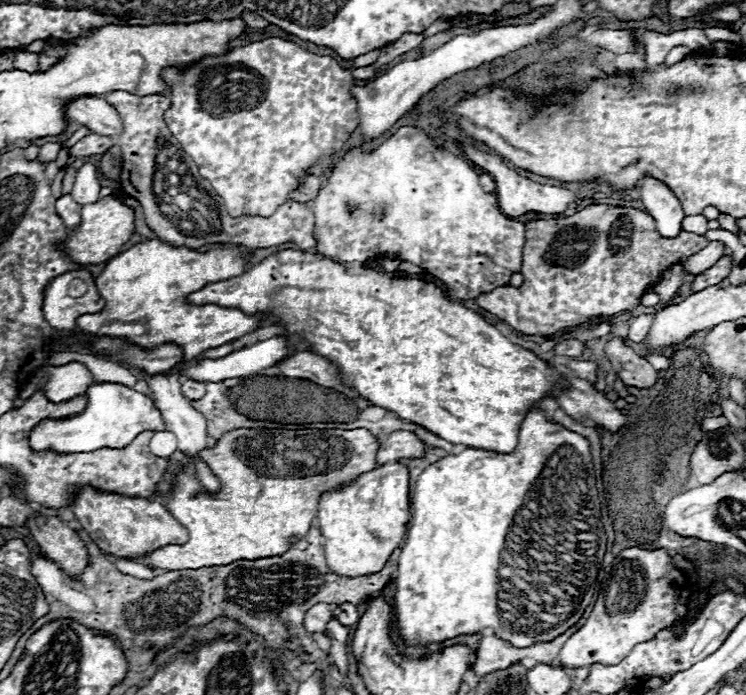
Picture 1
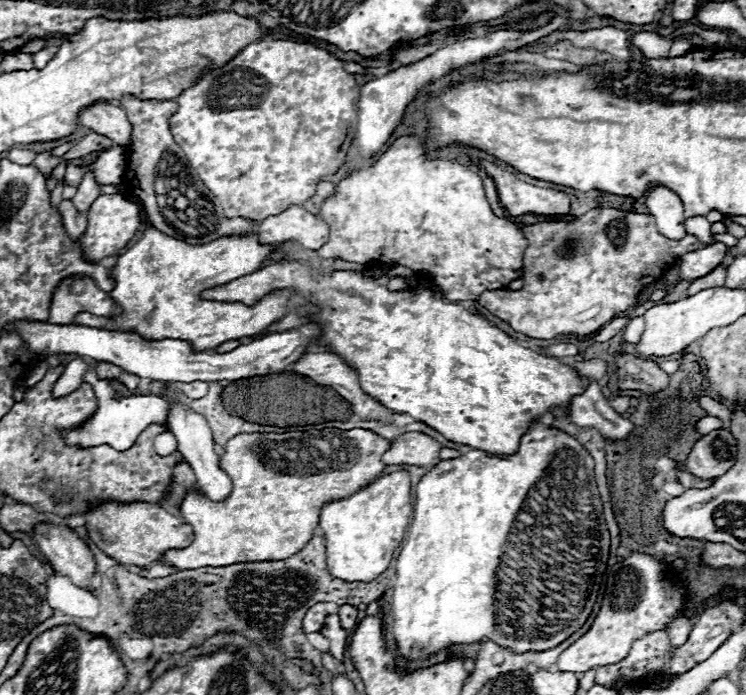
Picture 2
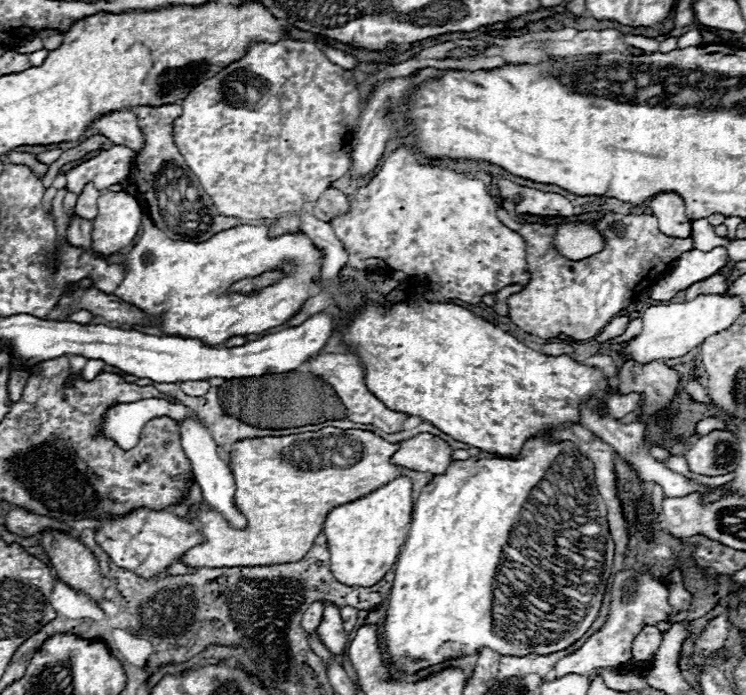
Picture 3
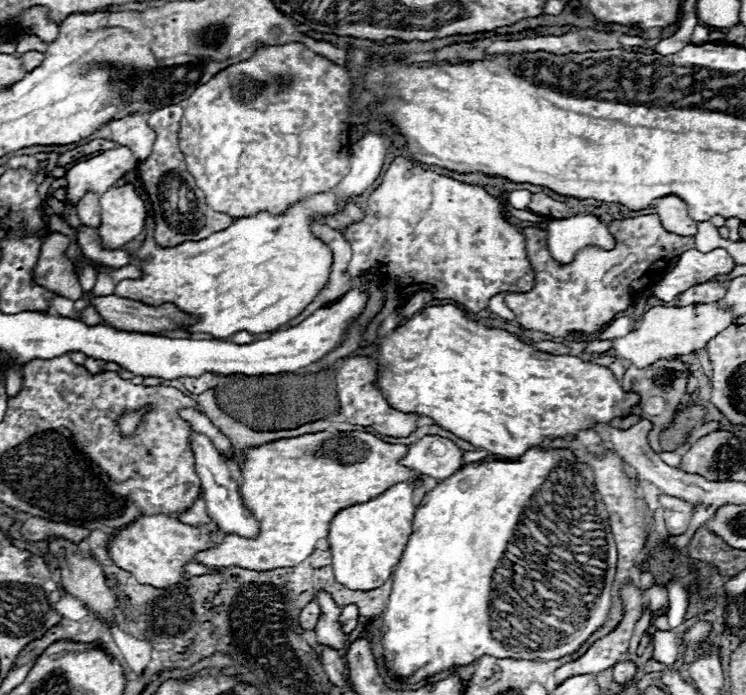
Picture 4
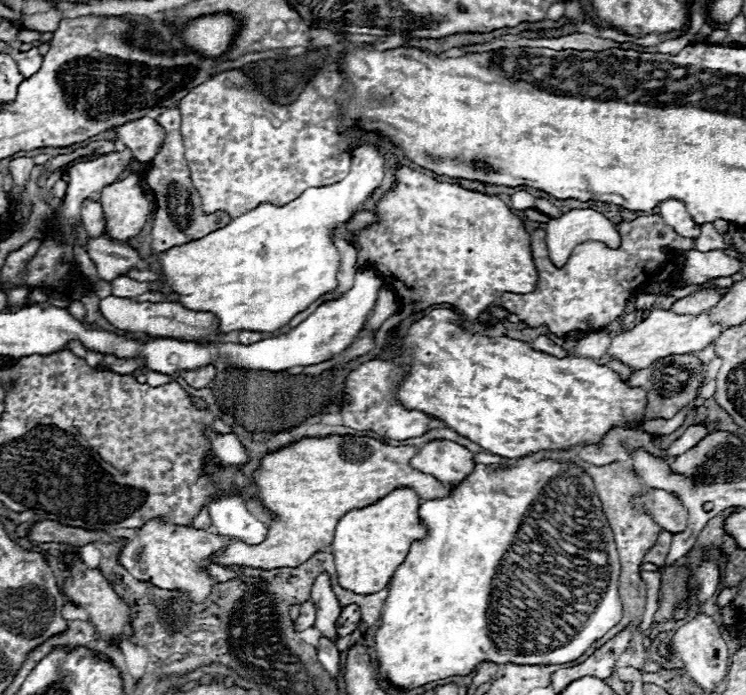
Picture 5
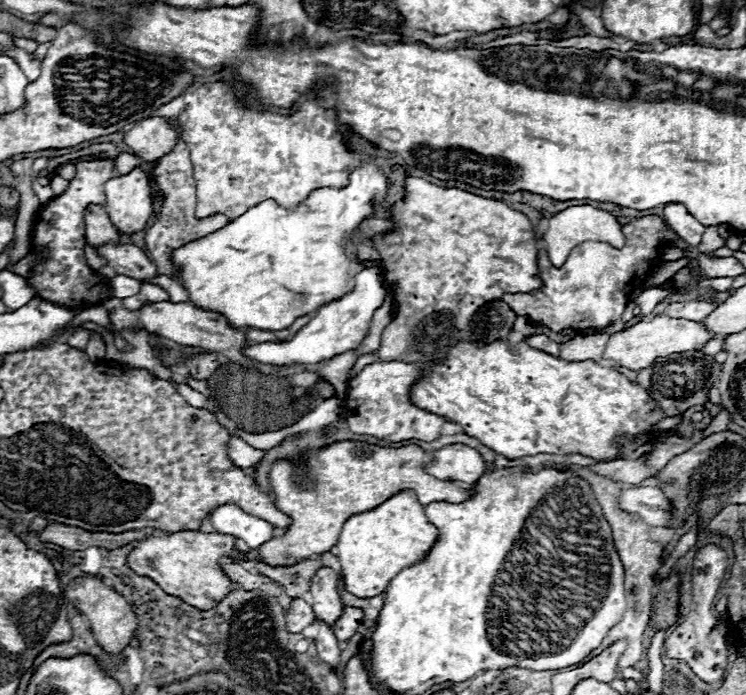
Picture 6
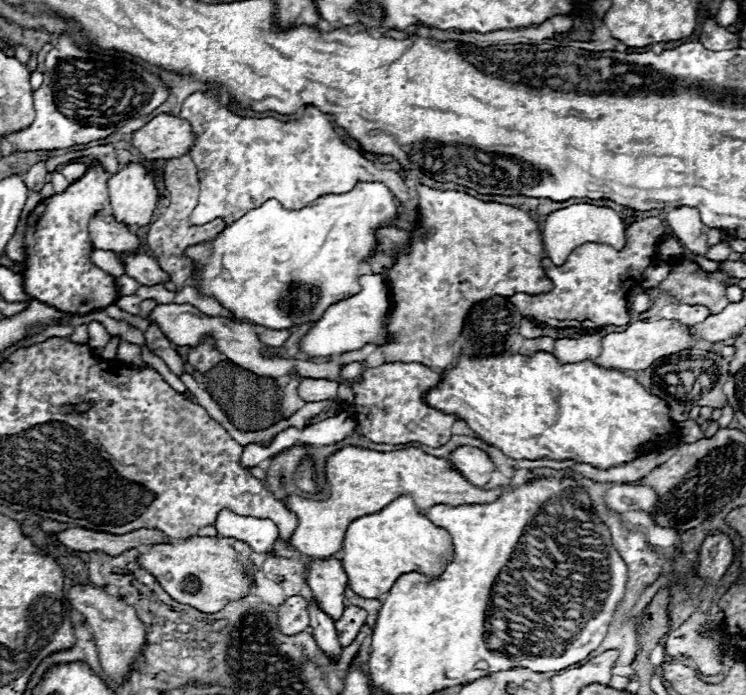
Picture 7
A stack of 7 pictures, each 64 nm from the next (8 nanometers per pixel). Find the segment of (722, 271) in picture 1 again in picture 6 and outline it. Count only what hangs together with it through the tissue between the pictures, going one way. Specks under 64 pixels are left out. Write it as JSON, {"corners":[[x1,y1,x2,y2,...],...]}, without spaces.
{"corners":[[674,302,670,304,664,314,666,316,674,316,674,318,684,318,684,320,694,320,694,322,702,322,716,306,708,304,708,302]]}

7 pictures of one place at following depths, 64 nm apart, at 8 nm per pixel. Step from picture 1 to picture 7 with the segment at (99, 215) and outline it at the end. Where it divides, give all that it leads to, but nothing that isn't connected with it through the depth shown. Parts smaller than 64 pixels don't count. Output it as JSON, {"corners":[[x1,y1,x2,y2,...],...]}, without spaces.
{"corners":[[138,162,120,166,120,170,108,180,108,194,114,218,126,222,130,228,150,224,160,200,156,176]]}

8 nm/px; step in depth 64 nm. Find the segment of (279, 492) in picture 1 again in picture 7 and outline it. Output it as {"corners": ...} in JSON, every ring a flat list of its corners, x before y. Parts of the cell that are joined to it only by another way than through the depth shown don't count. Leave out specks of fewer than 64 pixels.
{"corners":[[346,446,326,462,326,480,330,484,330,500,304,500,300,496,288,498,288,508,298,516,298,528,290,538,290,546,300,554,314,558,328,558,342,550,344,534,352,520,380,512,398,496,410,496,418,512,426,514,436,504,488,504,502,496,504,488,478,488,470,484,444,458,424,454,420,448,406,448,396,452,374,452]]}

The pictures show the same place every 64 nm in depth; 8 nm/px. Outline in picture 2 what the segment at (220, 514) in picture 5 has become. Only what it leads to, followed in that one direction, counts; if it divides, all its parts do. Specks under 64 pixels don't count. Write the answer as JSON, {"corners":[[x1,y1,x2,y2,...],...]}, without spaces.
{"corners":[[174,404,172,410,170,410,170,416,168,416,168,428,170,432,176,436,178,440,178,450,182,452,184,460,192,466,194,474,196,474,196,480,198,480,198,488,202,490,202,494,208,498,208,500,214,500,214,502,224,502,230,492,232,492,232,480,230,476,220,468,220,458,218,454,214,452,214,440,212,440,212,432,206,424,206,420,192,412,190,408,182,406,182,404]]}

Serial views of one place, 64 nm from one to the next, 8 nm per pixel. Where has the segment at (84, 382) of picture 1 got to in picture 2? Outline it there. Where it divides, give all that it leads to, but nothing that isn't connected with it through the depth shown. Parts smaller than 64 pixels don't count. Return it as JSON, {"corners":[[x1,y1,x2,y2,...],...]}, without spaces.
{"corners":[[74,358,72,362,68,362,64,374,58,378,56,386,54,386,54,398,66,396,70,392,74,392,80,384,82,384,82,374,86,372,86,362,82,358]]}

